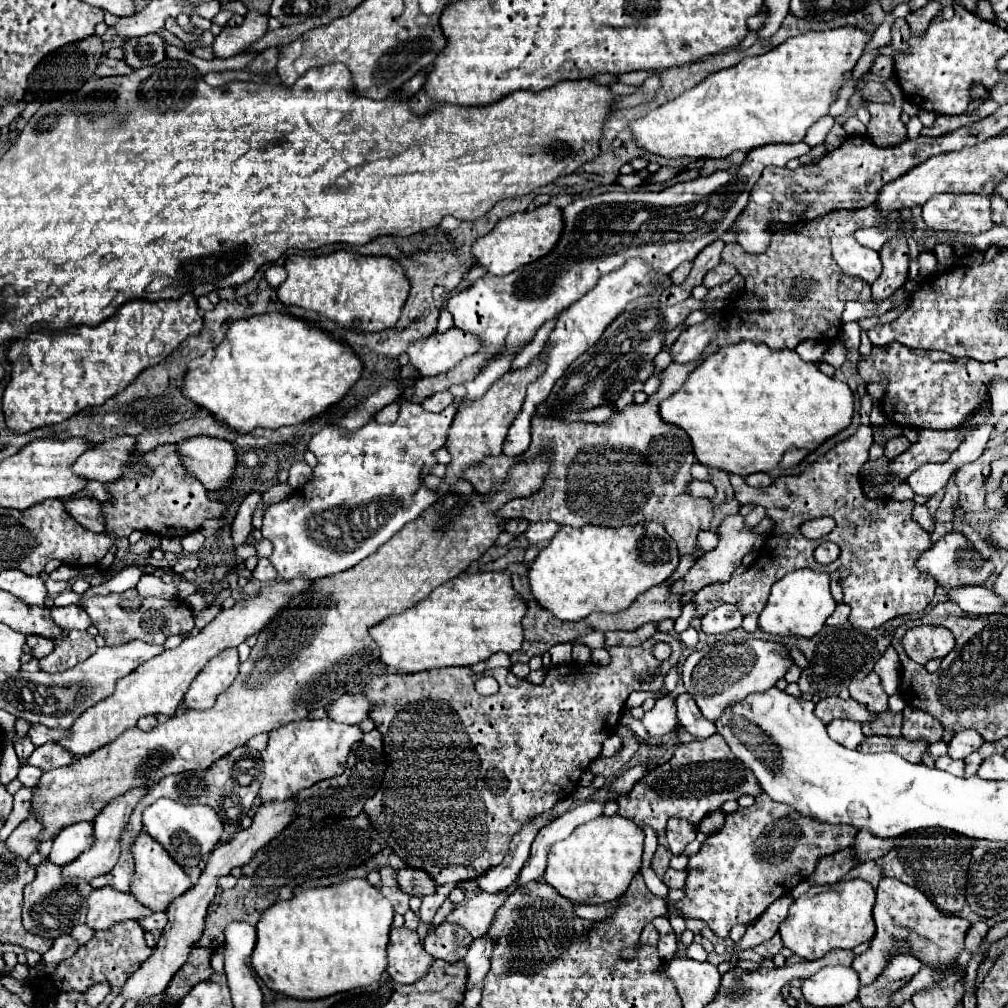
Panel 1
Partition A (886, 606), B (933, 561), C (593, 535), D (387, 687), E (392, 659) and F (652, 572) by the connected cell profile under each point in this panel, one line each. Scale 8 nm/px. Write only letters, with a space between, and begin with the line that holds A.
A
B
C F
D
E

